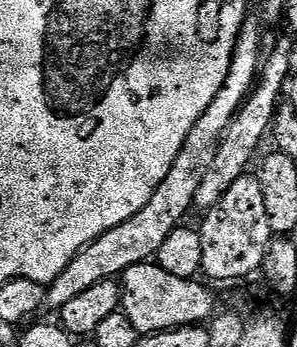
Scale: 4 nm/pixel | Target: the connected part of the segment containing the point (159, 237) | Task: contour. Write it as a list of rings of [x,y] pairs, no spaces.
[[[244,21],[234,43],[234,50],[230,54],[223,83],[203,115],[185,136],[185,142],[181,144],[181,150],[177,152],[165,180],[161,180],[161,184],[155,189],[149,202],[141,208],[141,212],[117,224],[117,228],[107,230],[96,242],[91,242],[68,264],[65,272],[57,276],[57,280],[49,283],[45,290],[46,309],[58,312],[62,306],[69,304],[69,300],[73,300],[73,296],[85,292],[93,284],[103,282],[107,278],[118,279],[129,268],[140,266],[143,262],[151,262],[168,235],[186,219],[183,217],[186,216],[187,209],[190,211],[194,207],[197,188],[201,188],[201,180],[205,180],[205,172],[209,172],[229,124],[235,119],[236,112],[257,80],[257,73],[261,68],[259,45],[263,42],[259,30],[261,31],[261,26],[258,21]]]

